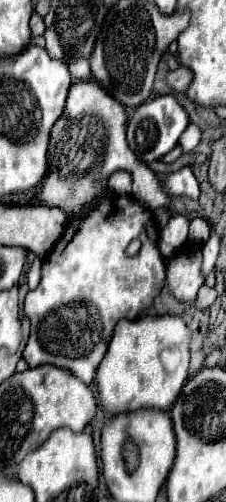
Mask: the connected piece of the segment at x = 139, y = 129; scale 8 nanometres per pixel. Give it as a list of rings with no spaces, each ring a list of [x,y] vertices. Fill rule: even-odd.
[[[159,95],[149,99],[147,103],[143,103],[143,107],[137,107],[135,113],[131,115],[129,123],[127,123],[127,143],[131,147],[131,151],[137,155],[137,159],[141,159],[143,163],[153,163],[157,159],[161,159],[163,155],[167,155],[179,141],[179,135],[185,131],[187,127],[187,113],[185,109],[177,103],[177,99],[173,95]]]

